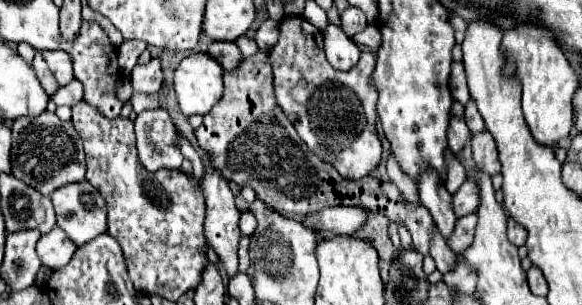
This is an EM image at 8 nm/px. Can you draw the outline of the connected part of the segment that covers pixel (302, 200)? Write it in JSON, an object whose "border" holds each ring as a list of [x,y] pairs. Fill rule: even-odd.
{"border":[[[260,50],[244,58],[234,70],[224,72],[224,96],[212,112],[204,116],[202,126],[196,130],[196,138],[198,144],[214,156],[214,166],[228,182],[250,186],[270,208],[298,216],[308,216],[332,206],[366,208],[384,214],[392,222],[402,222],[412,234],[414,248],[422,256],[430,256],[436,222],[428,208],[406,206],[392,182],[380,182],[372,176],[350,182],[342,178],[332,164],[312,156],[276,102],[272,68],[268,56]]]}

